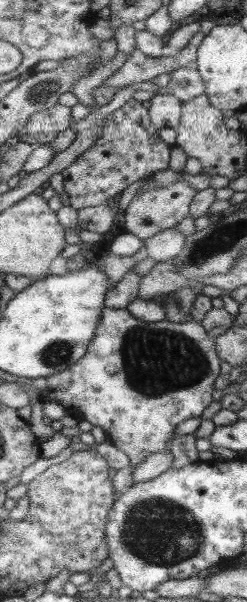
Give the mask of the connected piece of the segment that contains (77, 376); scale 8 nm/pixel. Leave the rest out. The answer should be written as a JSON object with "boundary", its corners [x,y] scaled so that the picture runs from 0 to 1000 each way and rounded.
{"boundary":[[[421,513],[385,563],[352,591],[263,620],[194,628],[174,668],[263,674],[283,691],[405,709],[441,736],[490,748],[534,772],[579,771],[623,752],[680,754],[672,734],[700,729],[704,713],[777,694],[810,694],[858,669],[866,633],[891,621],[891,591],[866,583],[866,563],[802,533],[704,535],[684,530],[591,535],[551,528],[518,513]]]}

